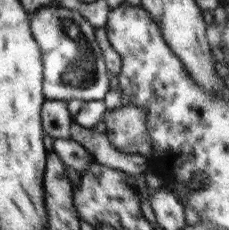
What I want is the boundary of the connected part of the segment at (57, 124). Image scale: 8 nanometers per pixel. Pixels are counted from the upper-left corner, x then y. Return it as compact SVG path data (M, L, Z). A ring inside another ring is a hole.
M44 100L41 109L42 128L45 135L56 139L70 139L74 118L68 112L66 100Z

